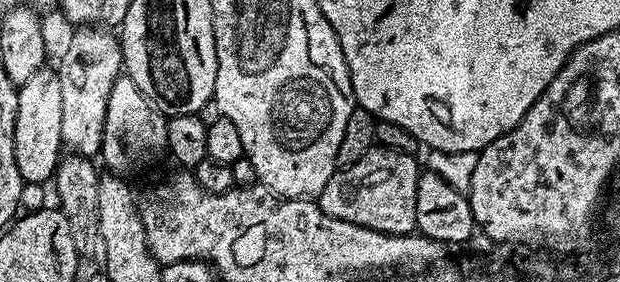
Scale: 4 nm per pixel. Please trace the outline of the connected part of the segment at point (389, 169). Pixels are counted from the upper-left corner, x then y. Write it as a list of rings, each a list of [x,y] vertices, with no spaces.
[[[376,145],[347,167],[338,167],[334,176],[316,196],[328,217],[352,221],[385,235],[409,235],[416,228],[416,185],[420,174],[417,158],[396,148]]]

